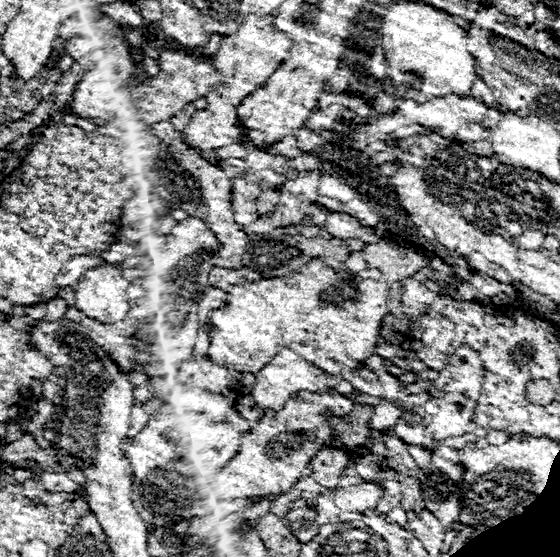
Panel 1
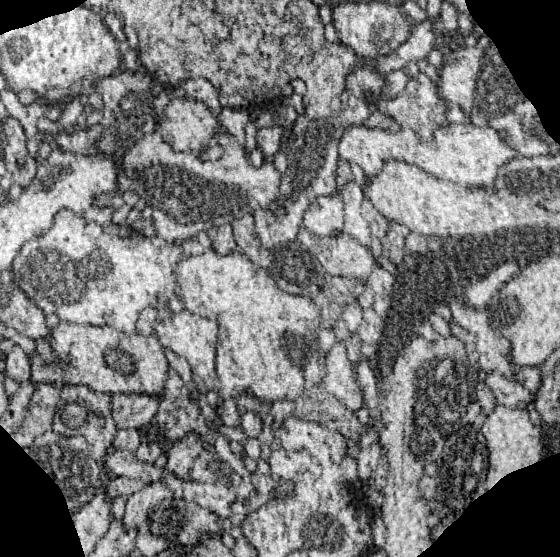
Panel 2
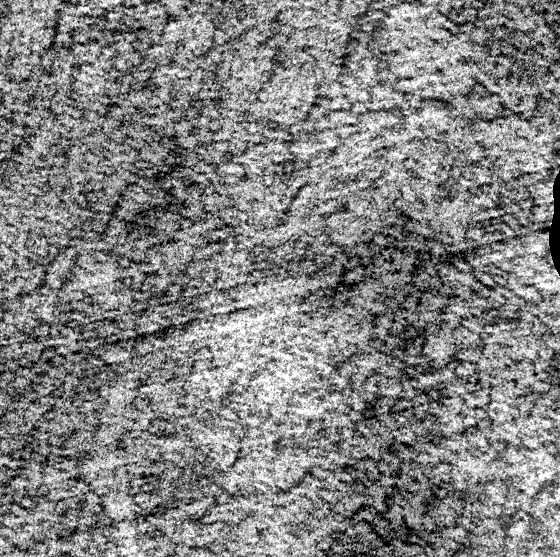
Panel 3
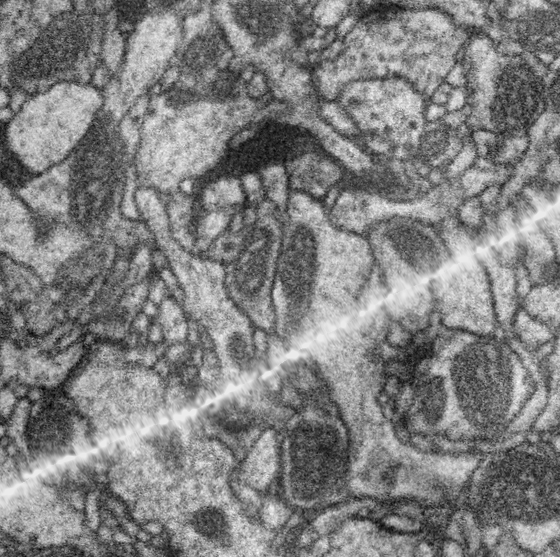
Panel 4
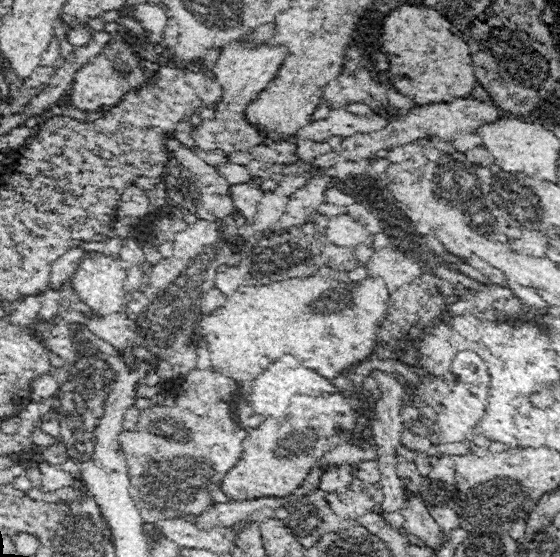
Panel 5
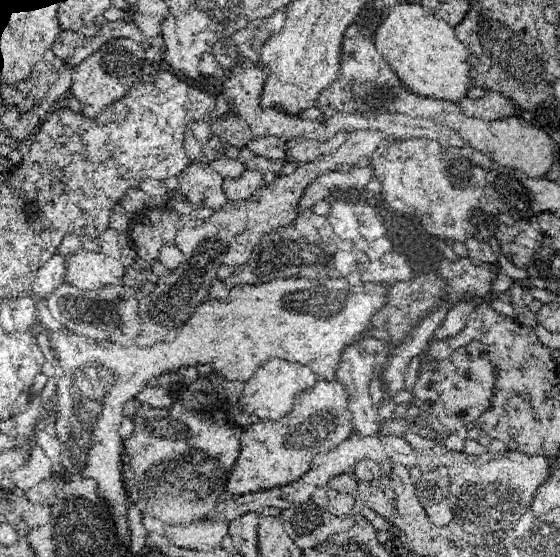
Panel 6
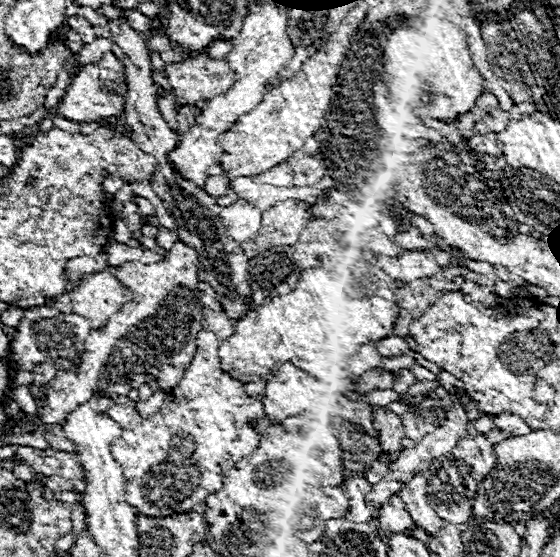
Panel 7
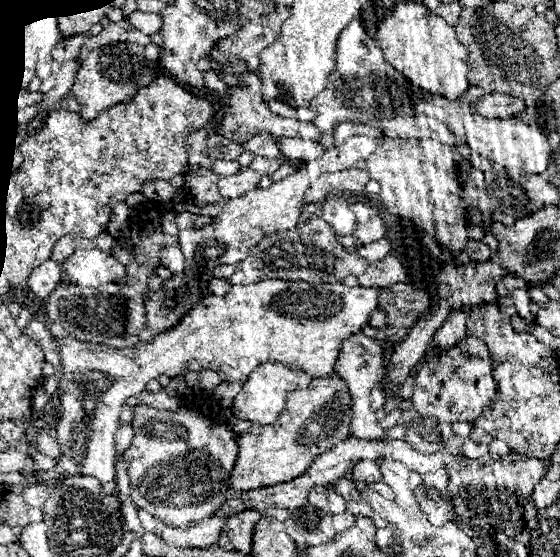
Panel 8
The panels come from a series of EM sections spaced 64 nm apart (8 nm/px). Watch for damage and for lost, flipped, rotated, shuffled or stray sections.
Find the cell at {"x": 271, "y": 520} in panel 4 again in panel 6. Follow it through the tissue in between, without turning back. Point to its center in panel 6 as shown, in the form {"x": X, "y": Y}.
{"x": 53, "y": 275}

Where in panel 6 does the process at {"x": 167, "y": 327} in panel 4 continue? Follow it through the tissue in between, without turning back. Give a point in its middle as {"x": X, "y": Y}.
{"x": 250, "y": 181}

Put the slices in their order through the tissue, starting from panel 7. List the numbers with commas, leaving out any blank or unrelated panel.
7, 2, 1, 5, 3, 6, 8, 4

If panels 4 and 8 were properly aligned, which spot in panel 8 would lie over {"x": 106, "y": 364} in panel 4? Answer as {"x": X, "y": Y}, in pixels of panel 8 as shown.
{"x": 188, "y": 118}

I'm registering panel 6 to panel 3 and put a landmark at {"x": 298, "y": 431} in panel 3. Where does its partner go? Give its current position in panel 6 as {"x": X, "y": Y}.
{"x": 298, "y": 431}

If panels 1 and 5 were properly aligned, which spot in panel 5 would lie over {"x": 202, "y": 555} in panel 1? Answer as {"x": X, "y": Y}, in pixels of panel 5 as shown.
{"x": 198, "y": 548}

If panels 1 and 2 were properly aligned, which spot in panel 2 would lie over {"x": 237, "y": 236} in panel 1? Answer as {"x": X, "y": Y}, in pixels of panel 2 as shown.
{"x": 292, "y": 226}

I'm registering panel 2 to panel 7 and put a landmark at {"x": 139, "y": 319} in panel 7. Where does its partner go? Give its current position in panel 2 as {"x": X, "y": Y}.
{"x": 186, "y": 172}

